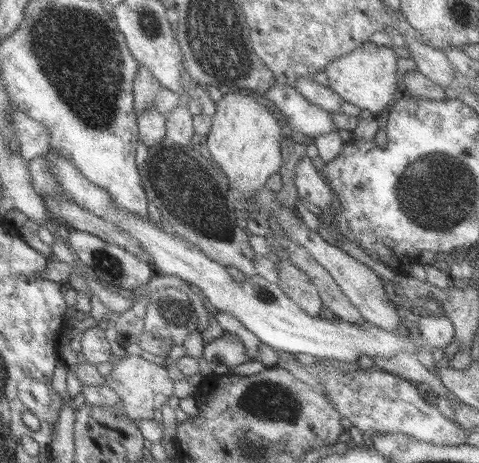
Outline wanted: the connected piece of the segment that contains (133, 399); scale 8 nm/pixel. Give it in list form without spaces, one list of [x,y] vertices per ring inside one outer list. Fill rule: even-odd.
[[[128,355],[117,361],[110,358],[111,371],[104,377],[104,385],[108,386],[120,400],[122,415],[133,422],[151,419],[153,412],[163,406],[172,395],[172,382],[167,369],[152,363],[147,356]]]

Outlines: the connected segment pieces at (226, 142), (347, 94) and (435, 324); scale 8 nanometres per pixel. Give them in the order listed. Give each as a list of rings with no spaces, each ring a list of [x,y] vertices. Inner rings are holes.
[[[229,91],[217,99],[211,118],[210,131],[206,134],[206,146],[211,160],[227,177],[227,186],[238,200],[250,202],[281,164],[279,144],[285,137],[280,119],[275,118],[269,108],[259,104],[255,94],[243,91]]]
[[[367,42],[354,48],[351,52],[332,60],[324,68],[329,87],[345,102],[359,108],[366,116],[375,116],[383,111],[400,95],[397,88],[397,55],[389,47]]]
[[[443,314],[424,315],[419,318],[416,327],[419,329],[420,338],[425,341],[427,350],[447,347],[454,335],[450,320]]]

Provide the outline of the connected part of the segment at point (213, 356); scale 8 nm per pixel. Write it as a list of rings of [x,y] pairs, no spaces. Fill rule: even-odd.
[[[223,331],[223,335],[203,346],[203,360],[208,364],[224,364],[229,368],[247,360],[245,349],[240,340],[233,334]]]

